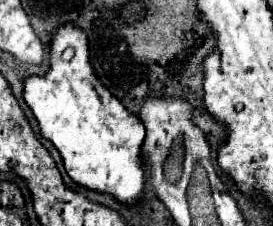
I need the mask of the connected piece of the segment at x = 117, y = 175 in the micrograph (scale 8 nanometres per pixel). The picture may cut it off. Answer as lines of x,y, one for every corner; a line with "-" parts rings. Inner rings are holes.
64,23
54,29
50,35
50,67
44,75
28,75
24,79
24,101
36,117
42,137
52,141
60,151
64,169
76,183
100,193
110,193
122,203
136,203
140,199
144,187
144,169
140,163
140,147
146,135
144,125
100,83
94,67
88,61
88,39
80,27
-
66,47
74,47
76,51
72,61
62,61
60,57

